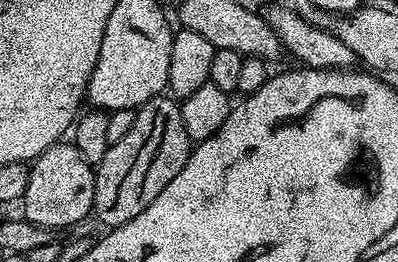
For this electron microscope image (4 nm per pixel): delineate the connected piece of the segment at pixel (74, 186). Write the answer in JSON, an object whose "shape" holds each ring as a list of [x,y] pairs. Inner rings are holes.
{"shape":[[[60,142],[49,146],[36,160],[30,161],[29,186],[21,201],[22,219],[42,228],[71,228],[92,215],[95,206],[95,169],[81,158],[74,143]]]}

